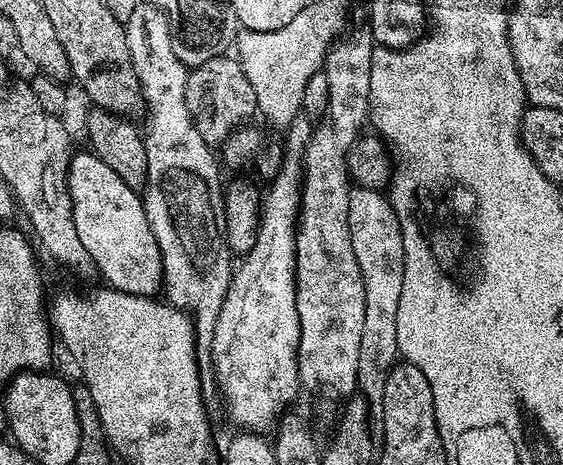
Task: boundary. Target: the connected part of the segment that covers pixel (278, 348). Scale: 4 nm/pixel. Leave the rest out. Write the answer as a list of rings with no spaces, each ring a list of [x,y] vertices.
[[[301,114],[290,121],[284,140],[284,157],[272,176],[272,185],[262,196],[260,233],[252,249],[235,265],[226,302],[214,326],[212,339],[212,370],[216,377],[219,395],[224,396],[228,416],[240,430],[268,434],[280,423],[280,417],[289,411],[288,404],[302,392],[298,370],[298,344],[300,323],[296,301],[296,225],[300,219],[300,191],[304,188],[304,155],[312,137],[313,121]]]

